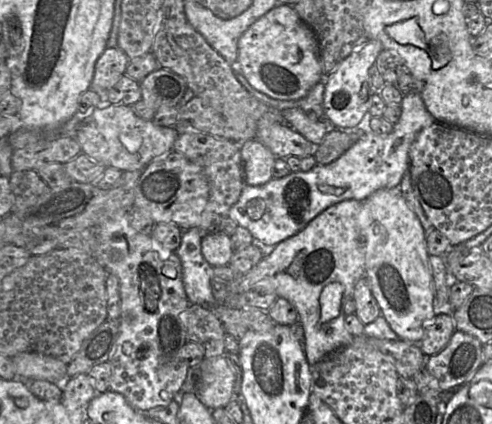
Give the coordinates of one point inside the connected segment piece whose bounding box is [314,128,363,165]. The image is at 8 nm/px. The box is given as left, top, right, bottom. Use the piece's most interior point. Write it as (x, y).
(337, 141)

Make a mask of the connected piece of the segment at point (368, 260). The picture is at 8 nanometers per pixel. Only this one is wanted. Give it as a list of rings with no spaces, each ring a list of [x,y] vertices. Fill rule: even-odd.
[[[383,188],[361,202],[357,225],[365,239],[365,274],[381,315],[400,339],[419,344],[435,318],[432,271],[426,245],[426,232],[409,209],[400,189]]]

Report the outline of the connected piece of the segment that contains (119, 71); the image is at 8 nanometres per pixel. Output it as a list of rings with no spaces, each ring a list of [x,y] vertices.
[[[118,47],[106,48],[98,58],[90,89],[105,93],[125,74],[130,60]]]

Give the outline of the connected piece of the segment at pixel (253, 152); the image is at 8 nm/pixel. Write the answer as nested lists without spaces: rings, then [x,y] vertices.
[[[257,139],[240,144],[245,184],[261,186],[273,178],[276,156]]]

